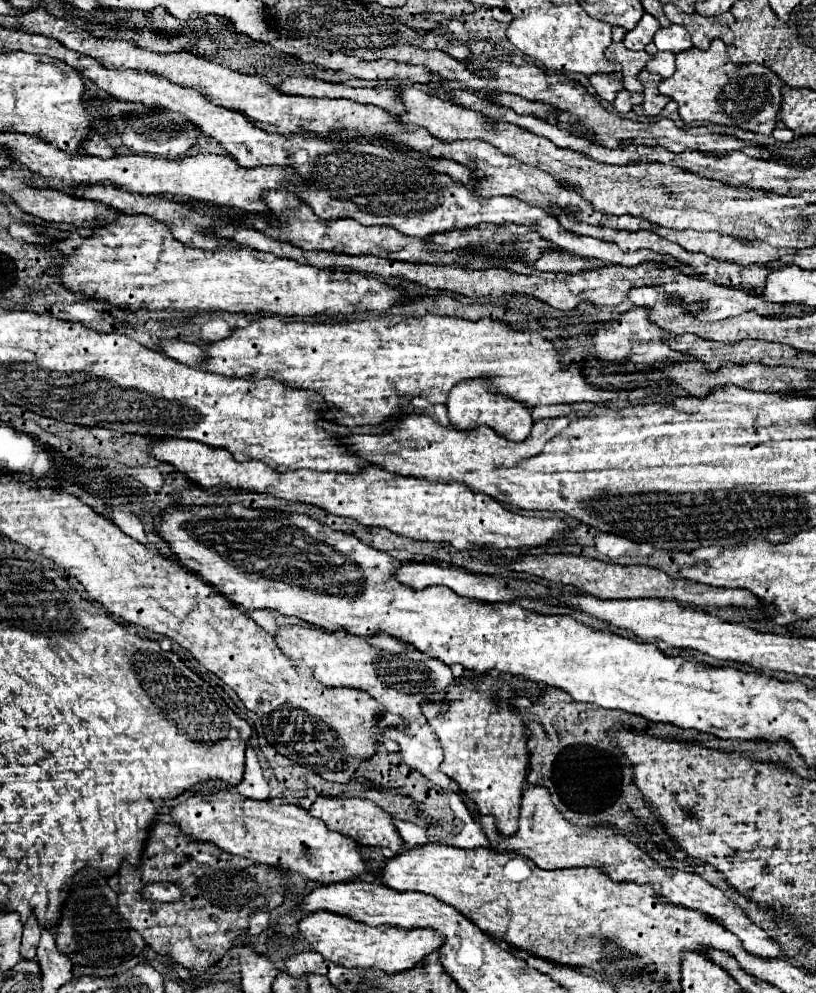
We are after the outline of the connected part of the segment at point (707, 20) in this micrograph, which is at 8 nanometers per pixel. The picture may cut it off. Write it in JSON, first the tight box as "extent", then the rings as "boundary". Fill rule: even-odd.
{"extent":[664,3,734,49],"boundary":[[[672,3],[664,5],[664,13],[666,13],[666,17],[672,23],[684,25],[684,29],[690,31],[690,39],[692,39],[694,47],[698,47],[698,49],[706,49],[712,39],[716,39],[716,37],[722,35],[724,27],[728,27],[728,25],[734,23],[732,13],[722,13],[718,17],[702,17],[698,13],[688,15],[688,13],[680,11]]]}

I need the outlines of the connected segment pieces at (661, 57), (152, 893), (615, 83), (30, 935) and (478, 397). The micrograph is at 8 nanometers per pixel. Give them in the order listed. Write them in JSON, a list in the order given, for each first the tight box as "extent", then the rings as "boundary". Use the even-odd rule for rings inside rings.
[{"extent":[646,43,674,77],"boundary":[[[650,43],[646,47],[646,51],[652,55],[652,59],[646,63],[646,69],[650,73],[658,73],[660,77],[670,77],[674,73],[674,53],[668,53],[668,51],[658,51],[654,47],[654,43]]]},{"extent":[142,883,184,903],"boundary":[[[148,883],[142,889],[142,897],[152,903],[166,903],[166,901],[180,901],[184,891],[178,883]]]},{"extent":[590,73,622,103],"boundary":[[[596,73],[596,75],[590,75],[590,85],[596,89],[596,93],[612,103],[616,93],[622,89],[622,81],[620,81],[620,73]]]},{"extent":[22,913,40,959],"boundary":[[[30,913],[26,925],[24,925],[24,935],[22,935],[22,957],[24,959],[34,959],[36,947],[40,943],[40,923],[34,913]]]},{"extent":[446,379,532,441],"boundary":[[[466,379],[464,383],[458,383],[450,391],[446,407],[448,407],[448,417],[450,417],[452,427],[466,431],[466,429],[472,429],[478,425],[488,425],[498,435],[502,435],[510,441],[524,441],[532,429],[530,409],[506,395],[488,391],[490,387],[492,387],[492,383],[488,383],[488,379]]]}]

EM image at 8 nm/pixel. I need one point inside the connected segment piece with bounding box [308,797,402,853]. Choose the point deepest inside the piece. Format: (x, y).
(360, 819)

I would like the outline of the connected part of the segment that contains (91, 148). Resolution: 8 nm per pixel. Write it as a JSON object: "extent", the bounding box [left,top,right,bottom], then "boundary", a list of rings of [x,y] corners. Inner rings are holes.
{"extent":[84,131,114,157],"boundary":[[[92,131],[90,135],[88,135],[88,139],[84,141],[84,151],[88,153],[88,155],[96,155],[96,157],[112,157],[114,155],[114,151],[112,151],[112,147],[104,141],[104,137],[100,135],[100,133],[96,133],[96,131]]]}

